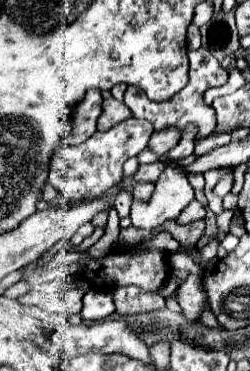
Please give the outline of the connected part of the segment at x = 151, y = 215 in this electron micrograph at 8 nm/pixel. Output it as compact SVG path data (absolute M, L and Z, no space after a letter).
M170 163L168 169L160 175L160 181L154 187L154 193L148 201L134 199L130 209L130 221L138 229L154 229L178 215L194 201L194 189L190 187L184 173L176 163Z

